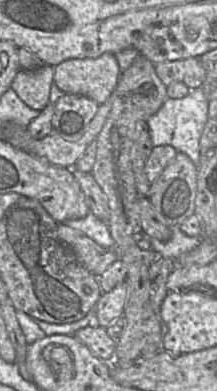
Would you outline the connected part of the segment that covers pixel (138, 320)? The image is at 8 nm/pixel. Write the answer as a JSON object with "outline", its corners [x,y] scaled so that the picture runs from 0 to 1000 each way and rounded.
{"outline":[[[636,141],[613,164],[553,192],[512,246],[512,276],[479,322],[433,361],[447,373],[442,412],[419,445],[498,506],[507,555],[488,573],[530,616],[521,634],[484,634],[290,570],[263,578],[272,609],[346,647],[359,668],[429,703],[465,703],[530,668],[553,665],[585,688],[576,726],[590,762],[562,813],[571,836],[539,867],[516,923],[530,936],[585,941],[631,921],[705,913],[751,895],[765,836],[747,821],[737,785],[696,780],[691,734],[737,696],[742,650],[696,637],[654,637],[636,621],[645,555],[636,512],[682,494],[691,465],[668,445],[668,419],[710,371],[682,330],[687,302],[719,289],[774,251],[760,217],[714,182],[714,164]]]}

